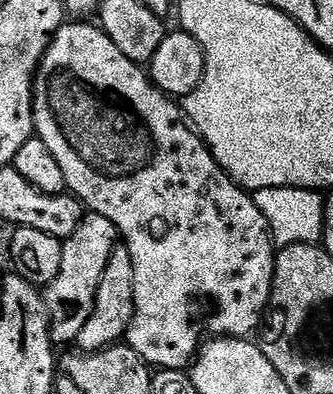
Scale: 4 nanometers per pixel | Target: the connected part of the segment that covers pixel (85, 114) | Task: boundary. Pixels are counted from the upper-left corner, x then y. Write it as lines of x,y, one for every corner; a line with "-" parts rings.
67,22
53,35
49,49
37,68
35,91
33,93
33,126
36,139
43,141
47,150
55,154
59,170
63,170
65,187
81,201
88,211
103,214
103,218
115,222
117,235
131,254
131,266
135,266
135,298
133,299
133,317
127,333
127,343
144,358
145,363
154,369
180,368
188,369
201,350
206,338
249,338
262,327
270,309
269,299
273,293
273,261
275,245
269,235
269,227
259,214
252,195
241,185
235,183
229,175
215,162
211,150
205,141
187,123
182,105
176,99
160,92
149,79
146,69
136,64
105,31
93,22

